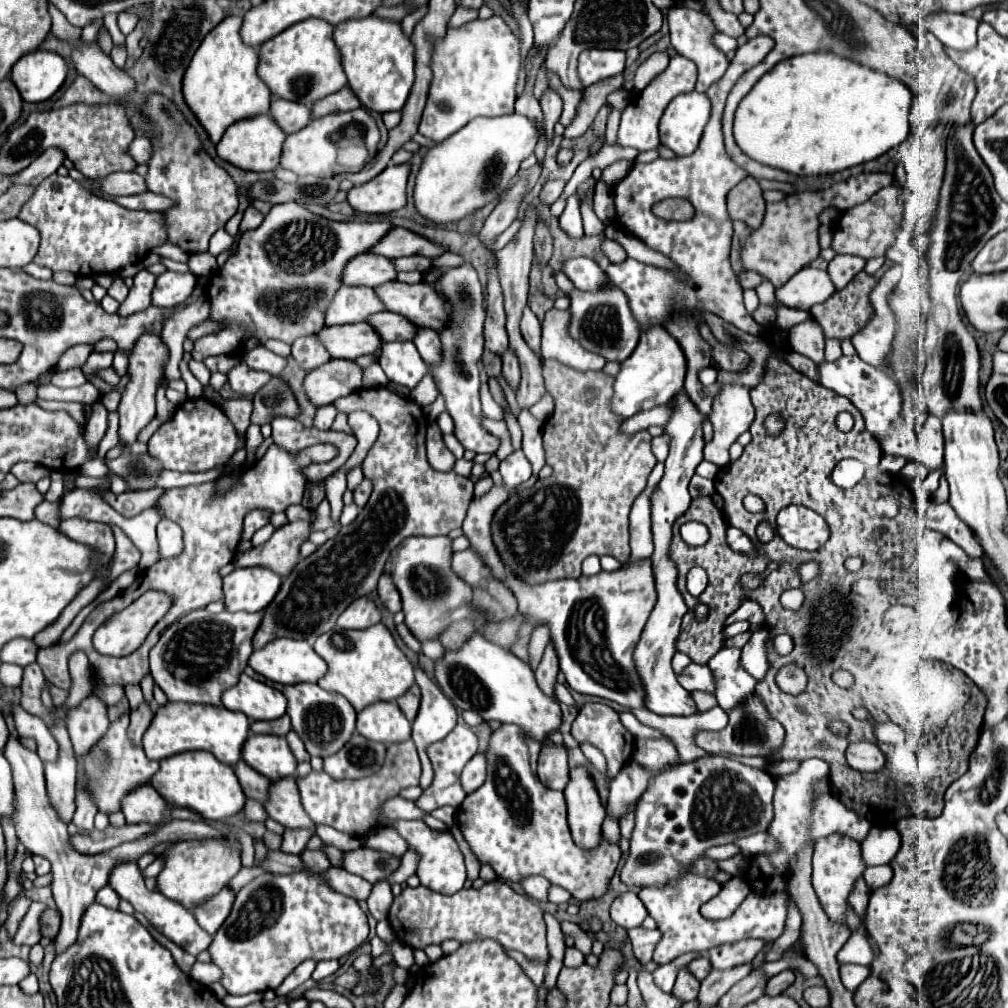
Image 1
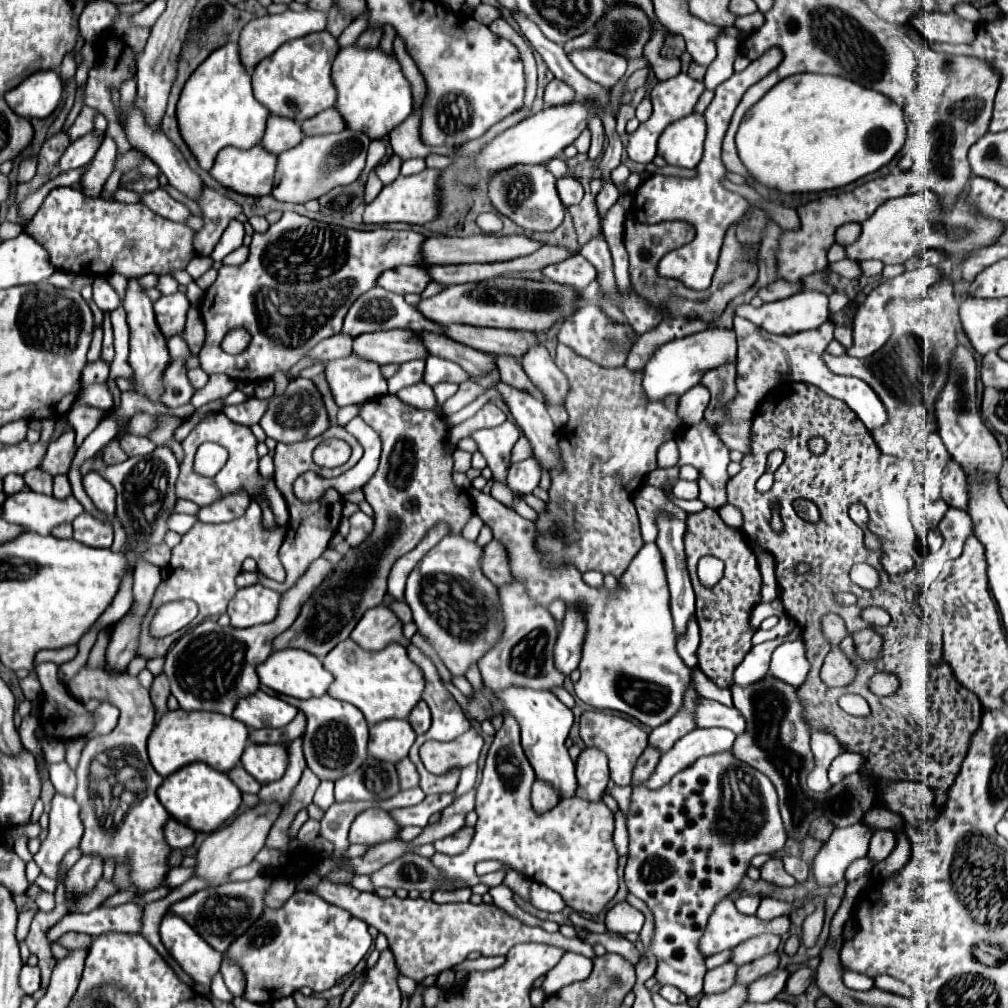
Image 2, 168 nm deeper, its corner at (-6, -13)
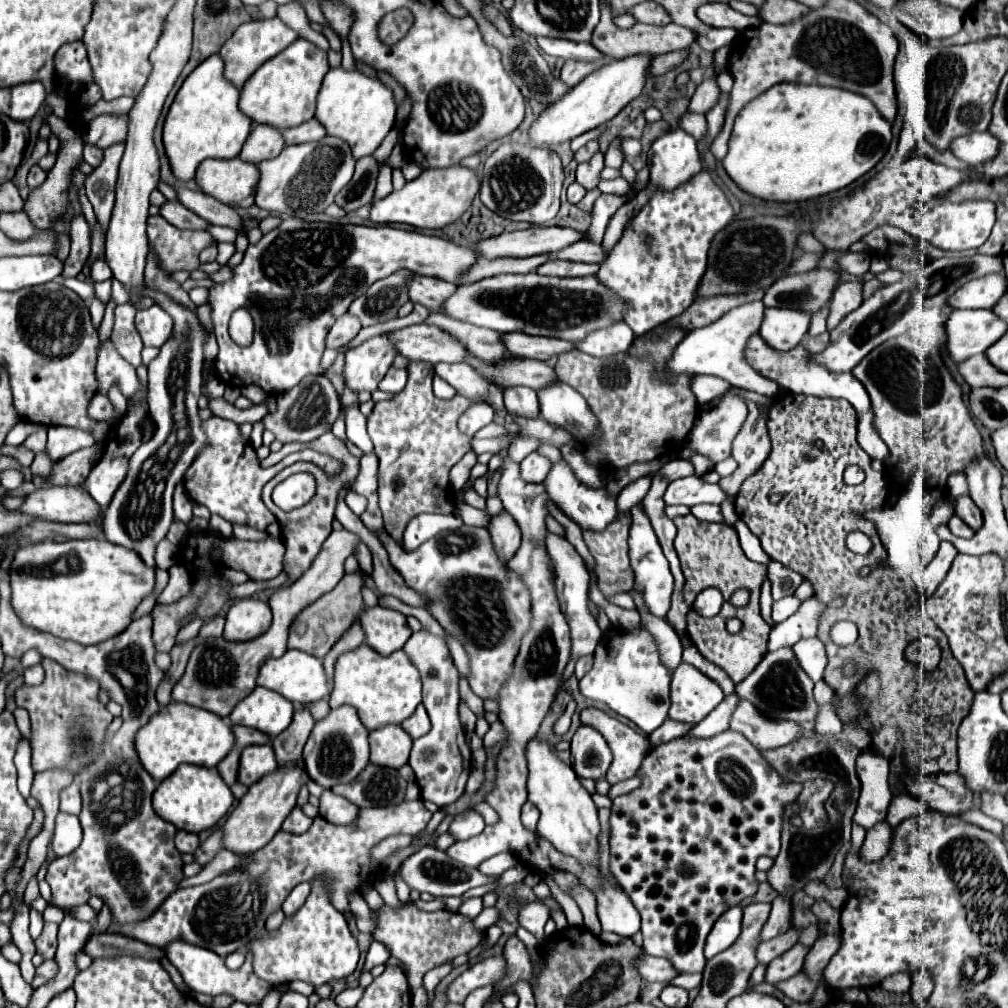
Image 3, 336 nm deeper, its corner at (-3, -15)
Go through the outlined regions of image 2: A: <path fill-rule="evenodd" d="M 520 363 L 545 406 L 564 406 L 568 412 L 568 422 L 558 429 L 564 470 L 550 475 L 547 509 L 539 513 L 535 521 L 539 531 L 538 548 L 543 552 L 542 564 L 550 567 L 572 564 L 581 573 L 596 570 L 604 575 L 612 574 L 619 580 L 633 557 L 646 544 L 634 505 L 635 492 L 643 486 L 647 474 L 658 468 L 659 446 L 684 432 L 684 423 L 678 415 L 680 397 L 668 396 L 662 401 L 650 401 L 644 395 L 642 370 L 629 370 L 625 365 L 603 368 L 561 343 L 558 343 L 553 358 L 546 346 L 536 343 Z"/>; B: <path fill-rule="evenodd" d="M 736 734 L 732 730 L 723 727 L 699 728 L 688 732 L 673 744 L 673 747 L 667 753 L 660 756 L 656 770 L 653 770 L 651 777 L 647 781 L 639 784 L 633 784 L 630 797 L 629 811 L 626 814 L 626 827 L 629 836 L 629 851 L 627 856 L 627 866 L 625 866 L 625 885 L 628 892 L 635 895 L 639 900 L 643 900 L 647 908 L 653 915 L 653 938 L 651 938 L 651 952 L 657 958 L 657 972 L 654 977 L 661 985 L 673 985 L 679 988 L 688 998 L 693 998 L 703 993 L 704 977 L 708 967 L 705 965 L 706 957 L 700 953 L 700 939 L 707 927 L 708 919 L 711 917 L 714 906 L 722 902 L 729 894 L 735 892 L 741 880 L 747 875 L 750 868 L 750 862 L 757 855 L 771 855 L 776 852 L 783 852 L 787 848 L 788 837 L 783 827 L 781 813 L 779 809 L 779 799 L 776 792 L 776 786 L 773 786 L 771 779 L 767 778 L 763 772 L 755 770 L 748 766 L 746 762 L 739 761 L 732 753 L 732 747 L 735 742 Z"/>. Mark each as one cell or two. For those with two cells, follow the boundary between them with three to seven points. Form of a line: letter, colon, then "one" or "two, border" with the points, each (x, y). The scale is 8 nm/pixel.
A: two, border (553, 358), (558, 369), (567, 378), (569, 385), (564, 405)
B: two, border (731, 750), (722, 749), (702, 755), (660, 787), (650, 789), (638, 784)

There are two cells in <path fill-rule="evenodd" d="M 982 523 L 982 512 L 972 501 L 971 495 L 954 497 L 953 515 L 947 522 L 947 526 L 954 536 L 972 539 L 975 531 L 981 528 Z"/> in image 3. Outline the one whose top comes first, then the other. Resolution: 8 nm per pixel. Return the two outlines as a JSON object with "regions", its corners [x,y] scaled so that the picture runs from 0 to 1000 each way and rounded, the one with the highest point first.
{"regions":[[[[963,491],[946,493],[945,510],[951,512],[961,524],[969,527],[975,519],[974,508],[969,500],[964,497]]],[[[948,510],[944,511],[944,514],[939,518],[939,522],[946,532],[951,532],[954,535],[964,535],[967,529],[967,526],[961,524],[960,520],[956,519]]]]}

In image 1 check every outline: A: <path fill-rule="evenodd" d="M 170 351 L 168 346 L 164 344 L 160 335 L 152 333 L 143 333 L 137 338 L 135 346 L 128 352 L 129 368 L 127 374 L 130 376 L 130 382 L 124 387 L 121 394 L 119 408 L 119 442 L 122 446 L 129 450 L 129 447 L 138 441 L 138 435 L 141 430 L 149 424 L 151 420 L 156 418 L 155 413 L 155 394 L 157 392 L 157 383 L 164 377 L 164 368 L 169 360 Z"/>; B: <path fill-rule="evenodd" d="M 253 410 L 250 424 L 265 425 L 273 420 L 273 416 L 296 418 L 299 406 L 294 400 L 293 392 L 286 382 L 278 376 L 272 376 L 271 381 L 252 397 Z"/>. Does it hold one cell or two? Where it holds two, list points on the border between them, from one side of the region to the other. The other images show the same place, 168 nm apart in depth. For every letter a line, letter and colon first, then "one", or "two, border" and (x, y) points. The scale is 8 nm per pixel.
A: one
B: one

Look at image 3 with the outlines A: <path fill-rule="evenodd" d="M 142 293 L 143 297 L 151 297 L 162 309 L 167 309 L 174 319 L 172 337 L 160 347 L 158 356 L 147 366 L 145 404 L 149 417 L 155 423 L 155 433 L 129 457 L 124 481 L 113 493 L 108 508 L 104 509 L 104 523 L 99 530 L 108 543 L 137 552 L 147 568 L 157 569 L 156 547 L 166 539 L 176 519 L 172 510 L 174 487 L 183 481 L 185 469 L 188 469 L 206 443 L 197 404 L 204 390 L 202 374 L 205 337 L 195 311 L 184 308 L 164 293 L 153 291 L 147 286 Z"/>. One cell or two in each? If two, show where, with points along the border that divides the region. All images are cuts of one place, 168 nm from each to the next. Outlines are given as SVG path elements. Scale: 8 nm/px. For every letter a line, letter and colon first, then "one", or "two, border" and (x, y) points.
A: one

